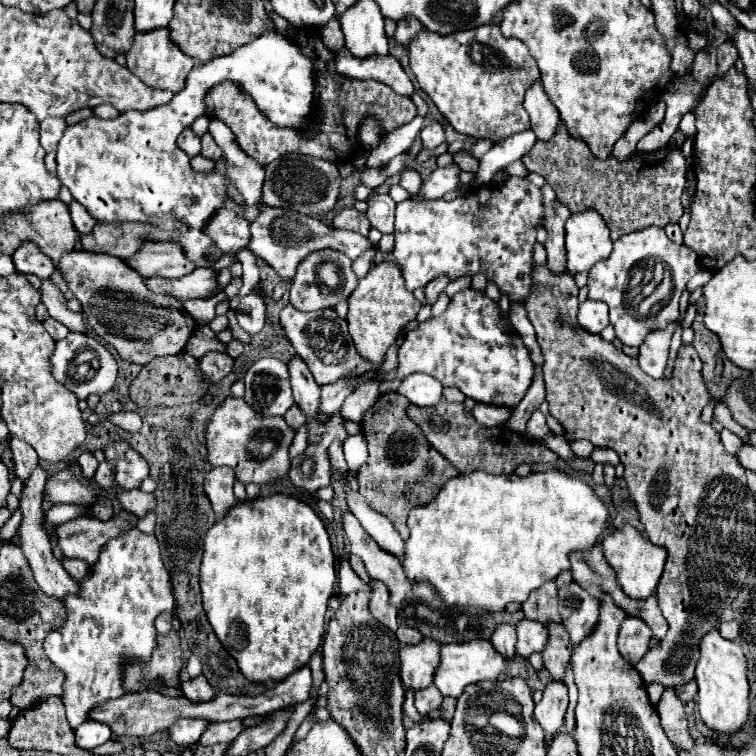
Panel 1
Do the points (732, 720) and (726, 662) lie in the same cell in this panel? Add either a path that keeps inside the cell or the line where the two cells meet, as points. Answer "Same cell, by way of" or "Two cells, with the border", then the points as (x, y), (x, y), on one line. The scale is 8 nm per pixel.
Same cell, by way of (727, 715)

